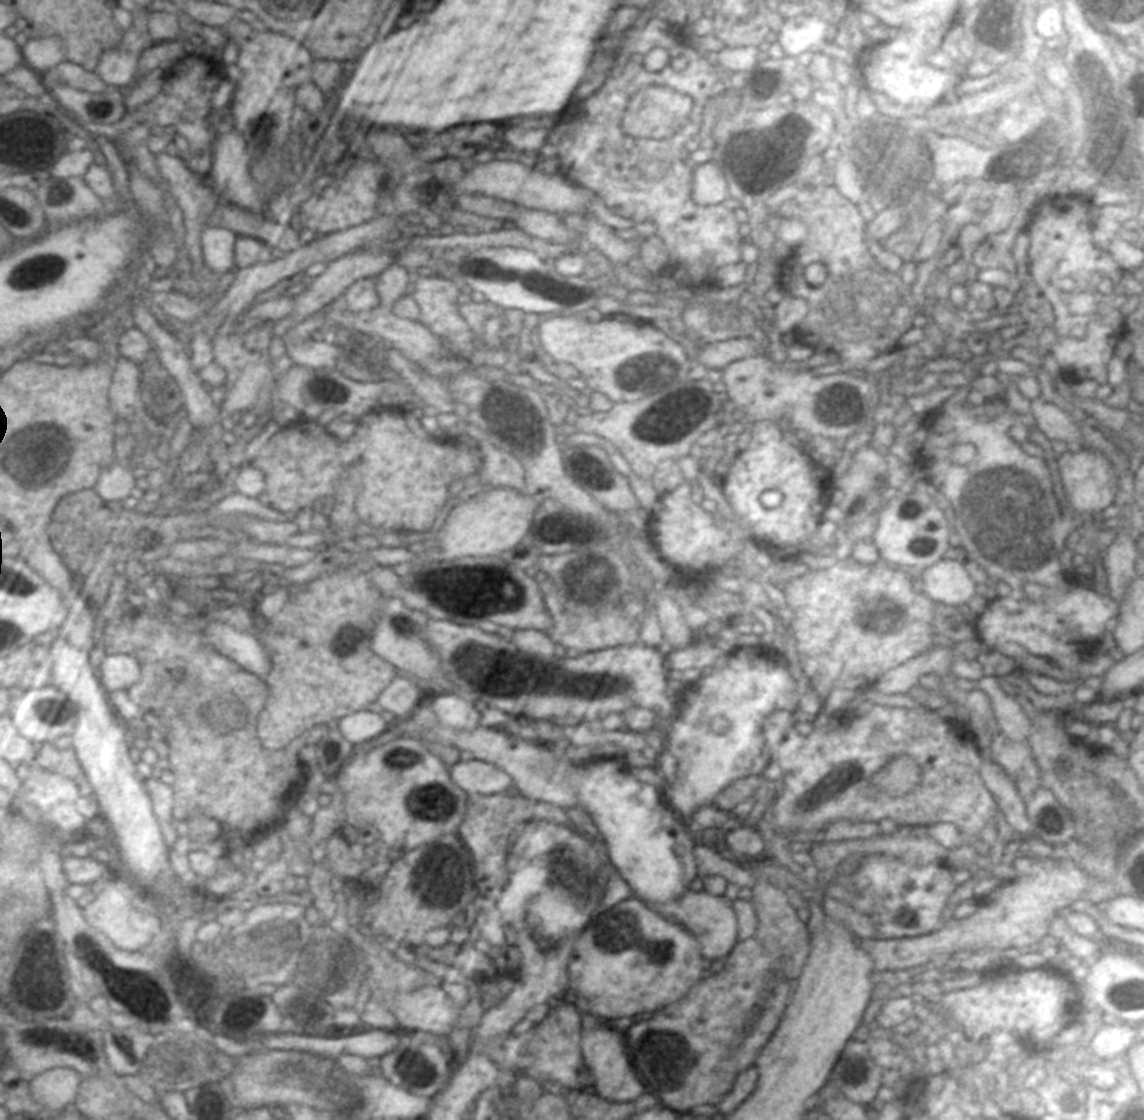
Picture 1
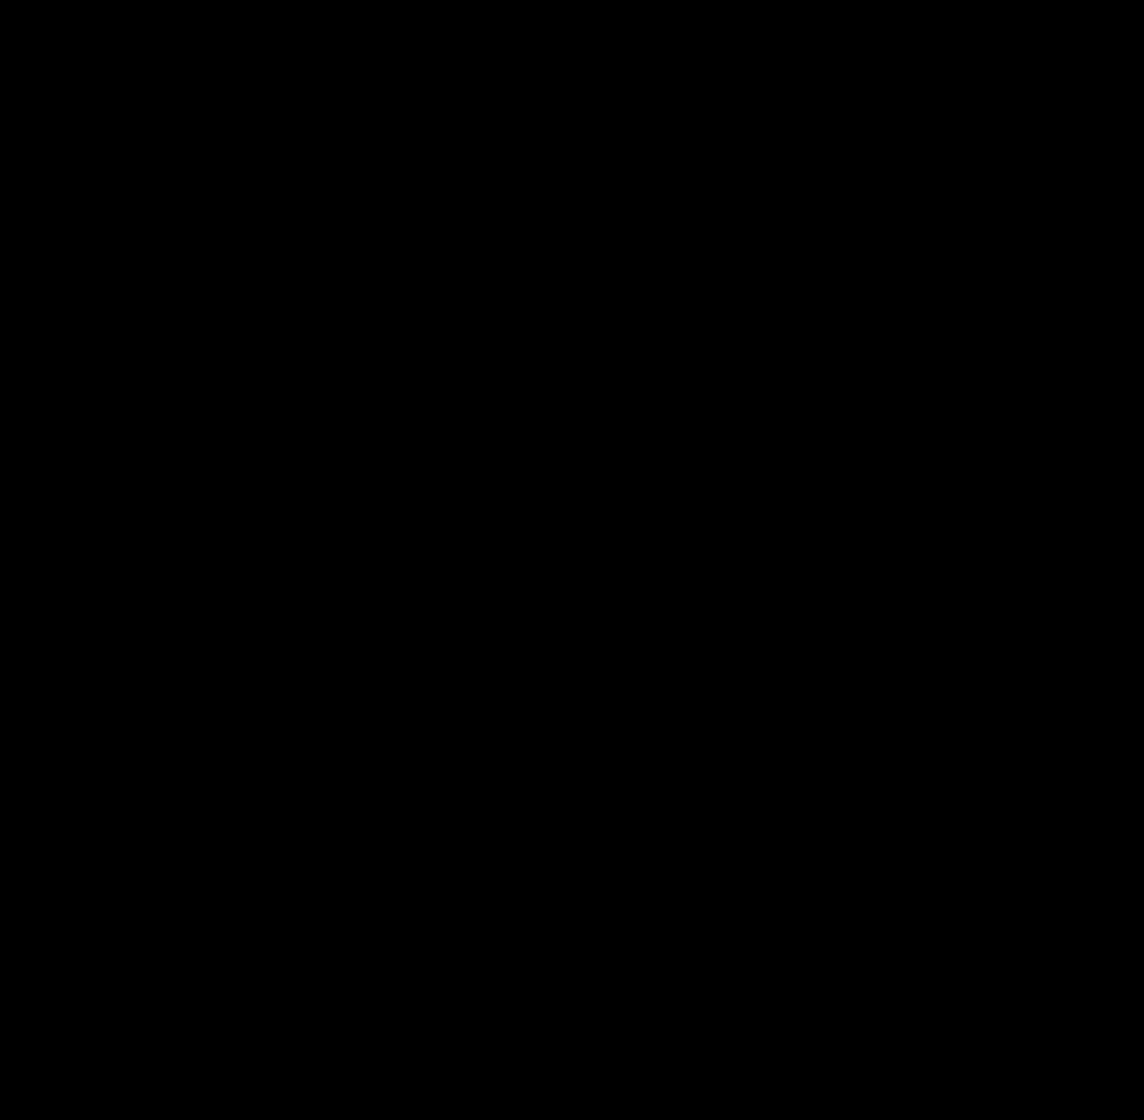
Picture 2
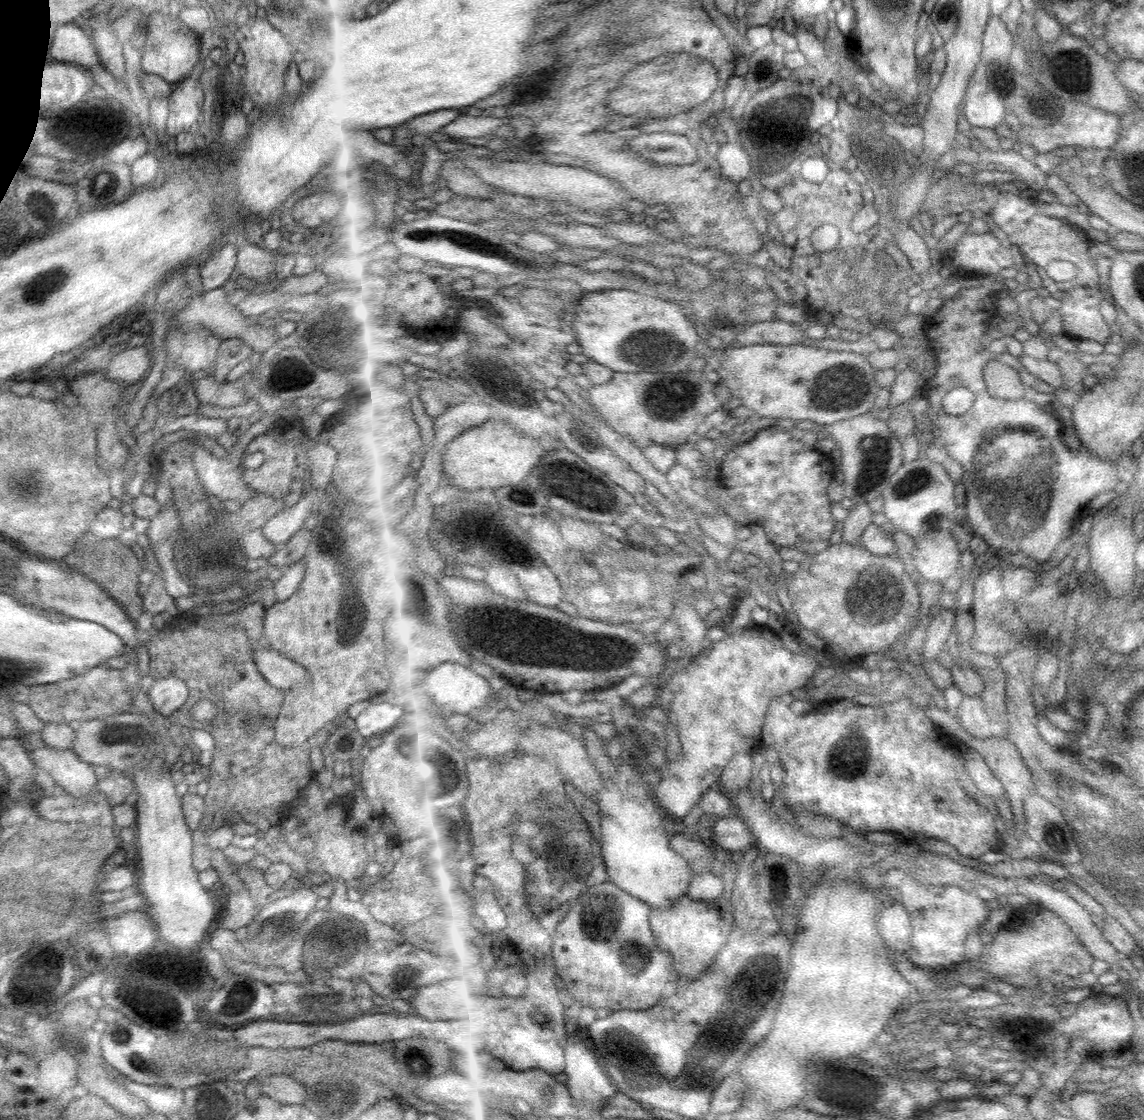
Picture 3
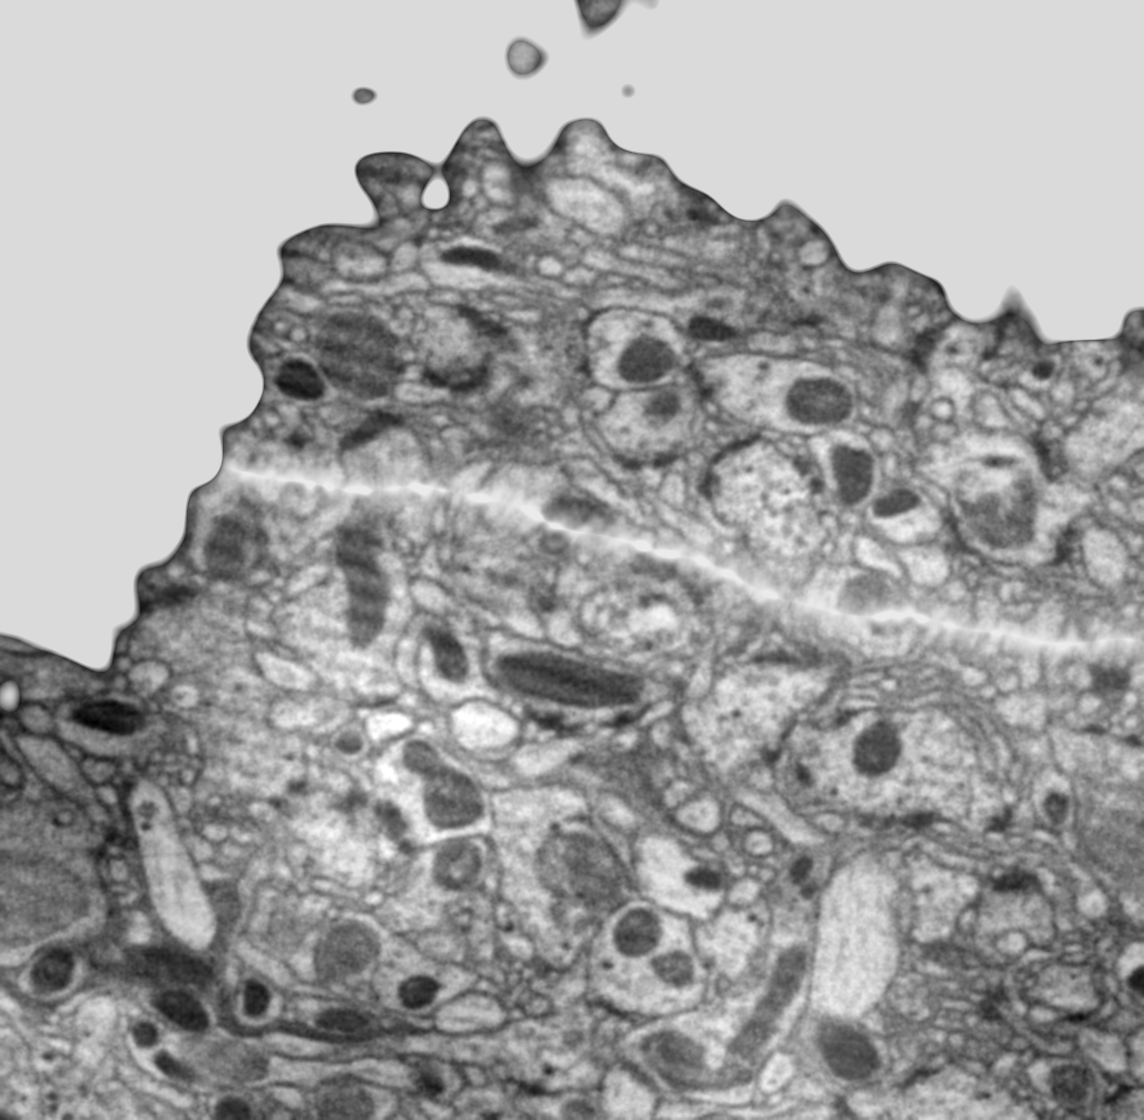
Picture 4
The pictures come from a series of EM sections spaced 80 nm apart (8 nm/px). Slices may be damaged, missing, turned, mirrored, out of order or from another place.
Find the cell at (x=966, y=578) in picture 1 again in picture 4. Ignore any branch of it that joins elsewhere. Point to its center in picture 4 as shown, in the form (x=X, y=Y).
(x=929, y=566)

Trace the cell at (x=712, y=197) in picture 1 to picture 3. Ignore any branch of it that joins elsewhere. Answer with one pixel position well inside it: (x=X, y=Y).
(x=734, y=161)

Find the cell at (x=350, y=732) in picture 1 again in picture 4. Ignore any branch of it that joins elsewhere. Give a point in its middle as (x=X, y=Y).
(x=386, y=723)

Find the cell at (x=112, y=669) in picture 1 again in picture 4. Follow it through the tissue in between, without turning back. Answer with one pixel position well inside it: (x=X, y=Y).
(x=147, y=678)

